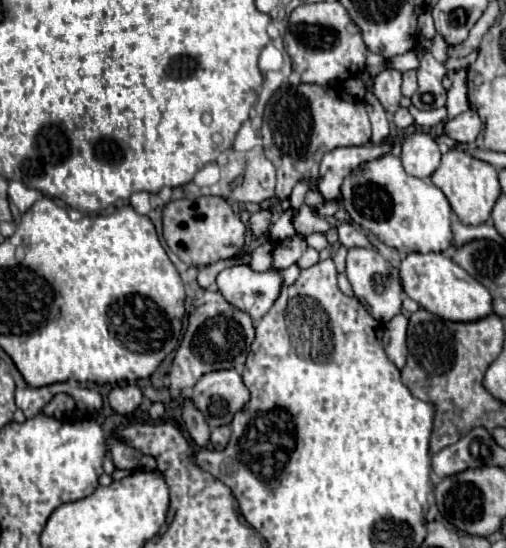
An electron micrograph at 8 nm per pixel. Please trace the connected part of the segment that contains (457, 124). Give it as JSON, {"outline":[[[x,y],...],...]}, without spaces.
{"outline":[[[466,110],[444,124],[444,134],[456,142],[474,142],[482,122],[474,110]]]}

